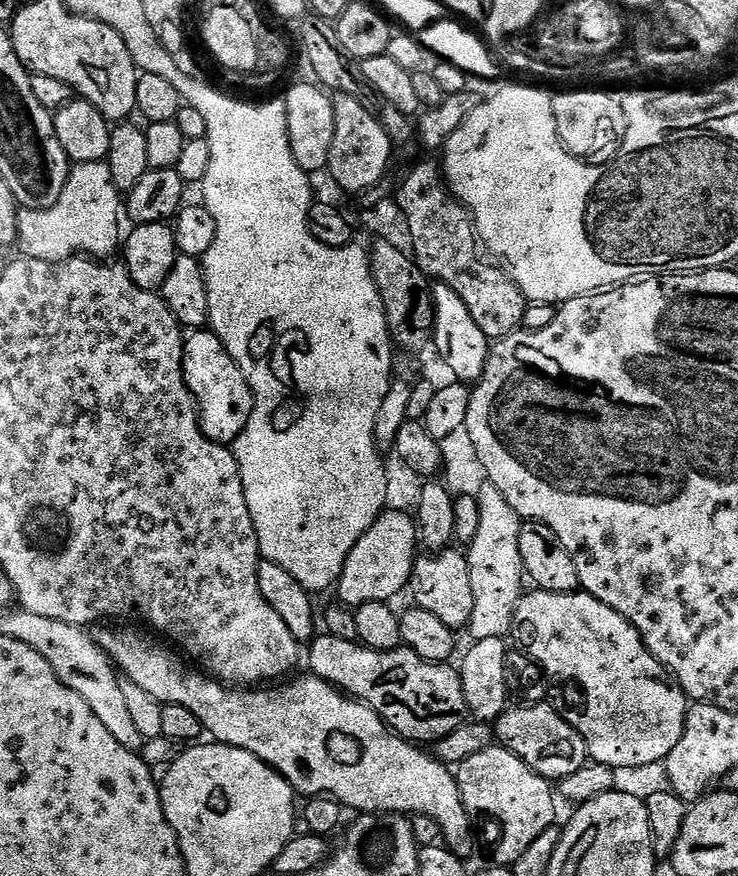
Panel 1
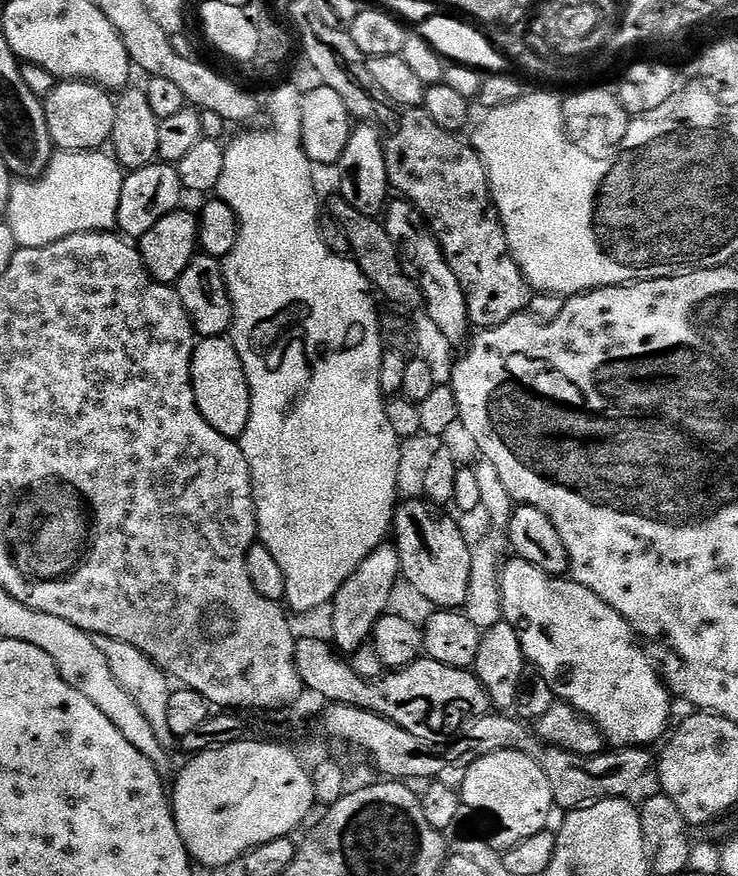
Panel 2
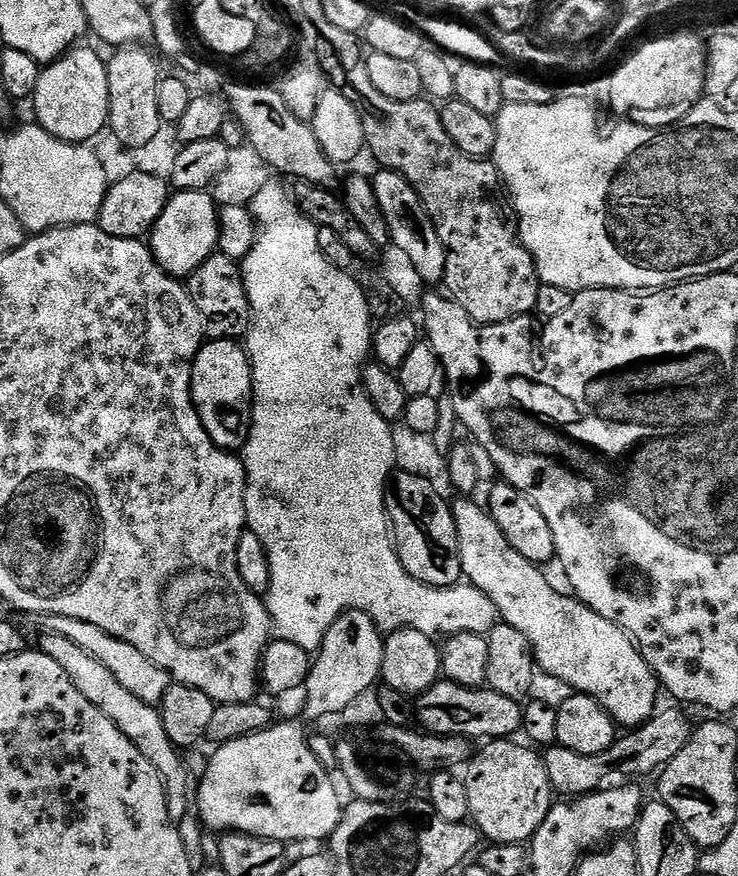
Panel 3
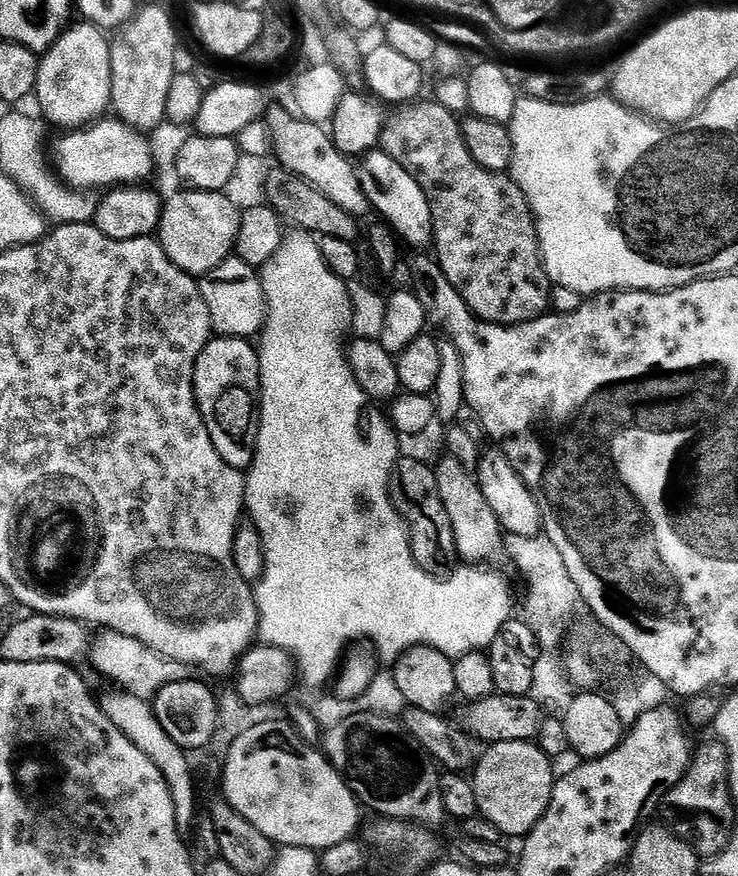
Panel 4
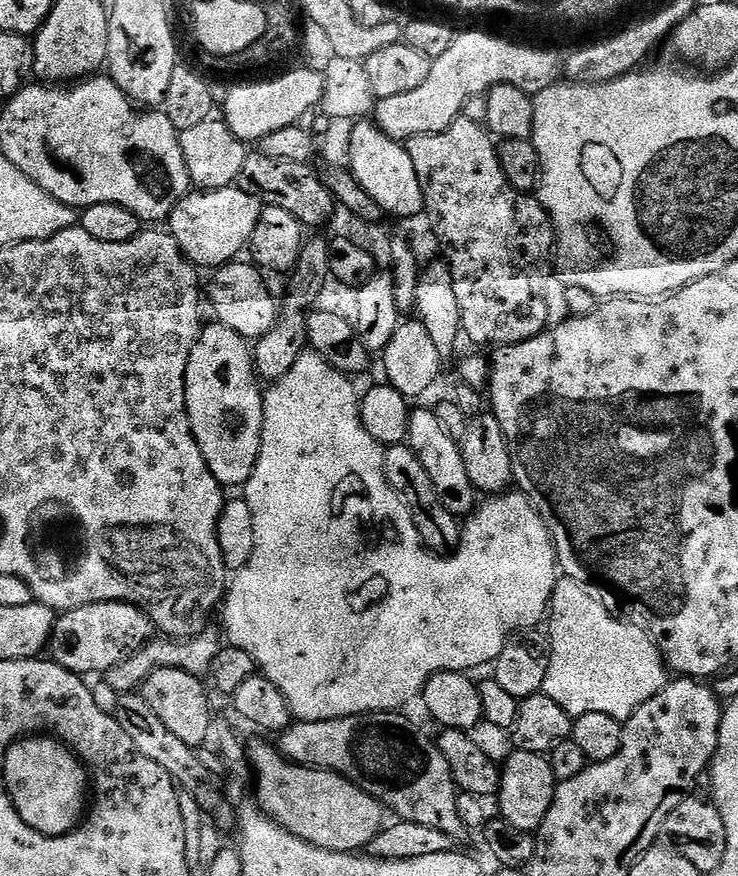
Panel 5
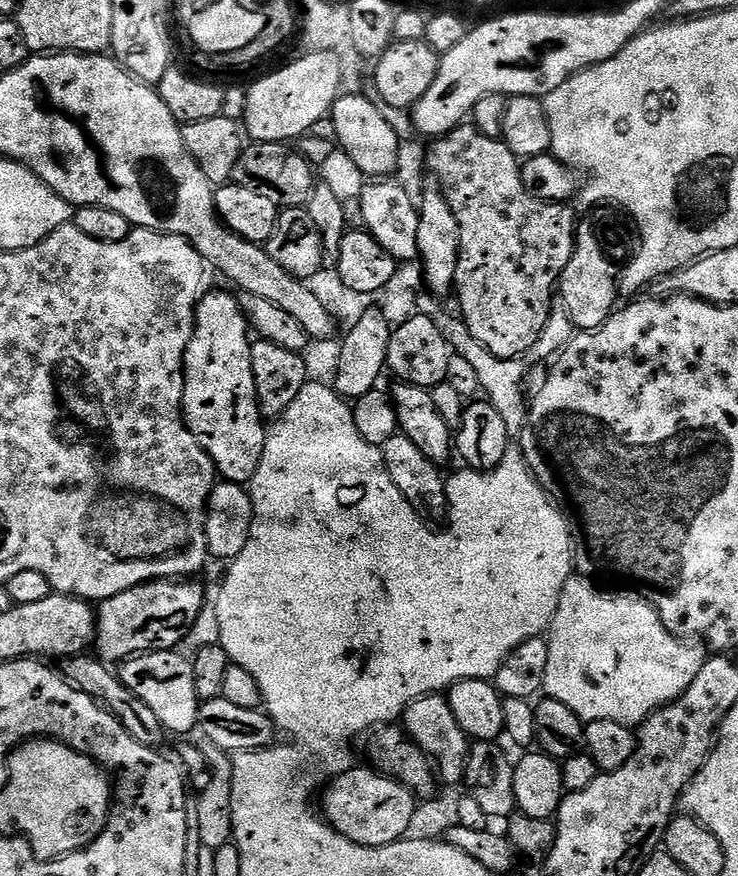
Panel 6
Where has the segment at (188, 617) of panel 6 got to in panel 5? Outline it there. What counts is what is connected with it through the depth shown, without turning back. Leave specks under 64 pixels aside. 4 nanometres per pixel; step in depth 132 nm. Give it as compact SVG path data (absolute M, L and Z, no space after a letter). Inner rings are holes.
M103 600L81 608L69 608L57 619L52 629L50 656L76 676L89 678L95 672L109 672L118 662L126 662L126 658L143 648L153 636L152 619L141 608L125 604L123 600Z

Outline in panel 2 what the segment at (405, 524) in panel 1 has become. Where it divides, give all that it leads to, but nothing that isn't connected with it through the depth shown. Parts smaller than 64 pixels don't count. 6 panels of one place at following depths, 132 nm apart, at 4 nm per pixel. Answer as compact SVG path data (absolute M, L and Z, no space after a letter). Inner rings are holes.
M388 542L374 549L363 562L346 578L338 590L332 612L332 636L330 640L341 653L355 654L363 644L369 643L374 626L380 616L389 611L388 603L392 600L392 591L396 580L401 579L398 550Z

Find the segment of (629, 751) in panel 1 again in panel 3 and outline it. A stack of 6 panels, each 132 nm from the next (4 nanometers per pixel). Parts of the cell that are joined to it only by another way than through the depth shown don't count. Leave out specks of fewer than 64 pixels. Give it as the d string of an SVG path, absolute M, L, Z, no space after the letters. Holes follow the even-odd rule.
M460 498L460 501L455 501L452 504L452 513L456 519L456 529L458 530L458 550L462 558L462 570L464 571L463 579L467 583L473 584L478 590L482 590L482 594L486 594L486 598L490 598L490 602L494 602L499 619L505 624L514 626L514 630L518 630L521 634L526 634L526 638L530 642L533 654L536 655L536 663L541 669L544 668L556 680L561 680L564 684L569 684L573 693L589 696L600 703L605 710L611 715L617 725L632 724L628 726L639 726L645 724L647 720L657 711L658 703L656 704L656 688L658 692L658 681L656 674L651 666L644 660L644 656L640 653L639 647L635 640L623 632L614 622L610 622L606 618L602 618L602 614L598 614L594 610L590 610L585 606L582 600L576 599L575 595L567 594L563 596L556 588L551 588L548 585L548 580L543 576L541 569L537 565L531 564L526 558L522 558L522 554L518 554L518 550L514 550L514 546L510 546L510 542L506 542L506 534L502 534L502 530L498 530L498 522L494 522L494 518L489 514L487 507L478 505L472 501L472 498Z

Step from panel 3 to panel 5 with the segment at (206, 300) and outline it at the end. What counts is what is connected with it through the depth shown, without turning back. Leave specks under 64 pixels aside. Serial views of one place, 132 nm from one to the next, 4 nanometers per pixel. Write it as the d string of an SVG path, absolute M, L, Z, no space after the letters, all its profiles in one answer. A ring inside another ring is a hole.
M233 262L224 264L211 273L212 285L207 285L206 300L212 303L212 312L219 323L230 326L245 340L255 342L261 340L272 327L276 325L278 315L278 300L272 297L268 289L265 273L257 268L255 263L240 264Z

